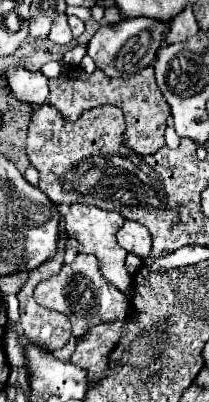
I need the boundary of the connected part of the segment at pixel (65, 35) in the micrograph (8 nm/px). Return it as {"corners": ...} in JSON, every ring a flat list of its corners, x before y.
{"corners":[[56,17,56,21,52,23,52,31,50,31,48,39,54,41,54,43,58,43,58,45,68,45,68,43,74,41,66,17]]}

